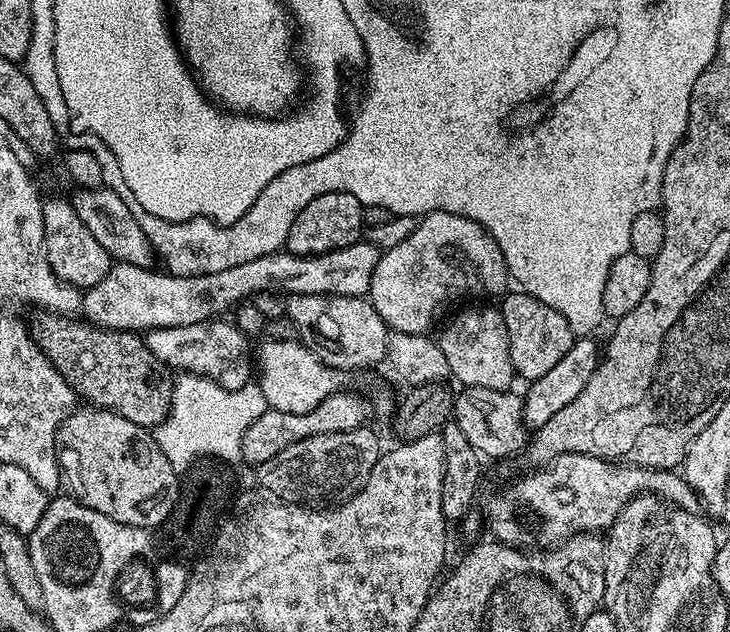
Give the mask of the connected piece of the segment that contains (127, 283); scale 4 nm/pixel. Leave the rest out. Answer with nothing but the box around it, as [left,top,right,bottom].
[82,242,381,334]

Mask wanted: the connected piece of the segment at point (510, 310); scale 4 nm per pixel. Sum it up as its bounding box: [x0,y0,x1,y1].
[498,290,574,382]

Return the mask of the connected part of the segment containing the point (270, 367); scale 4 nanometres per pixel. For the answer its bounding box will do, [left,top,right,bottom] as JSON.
[258,339,347,413]

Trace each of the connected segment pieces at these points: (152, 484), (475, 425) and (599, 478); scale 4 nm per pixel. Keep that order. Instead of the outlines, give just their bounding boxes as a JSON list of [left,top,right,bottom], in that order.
[[56,407,160,530],[452,387,530,457],[488,454,698,548]]

